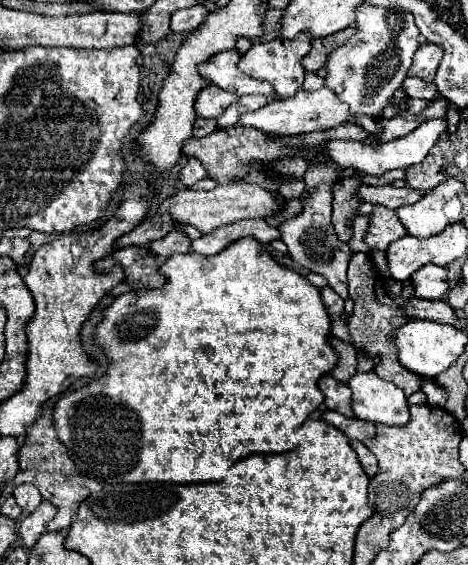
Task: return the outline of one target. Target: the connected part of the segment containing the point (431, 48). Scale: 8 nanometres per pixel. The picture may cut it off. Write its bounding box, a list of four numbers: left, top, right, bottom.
[410,43,442,81]

